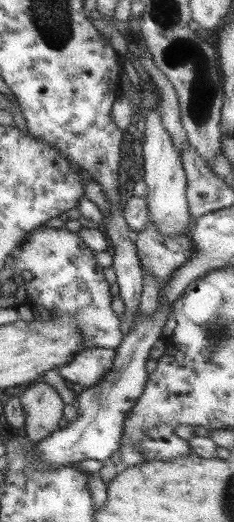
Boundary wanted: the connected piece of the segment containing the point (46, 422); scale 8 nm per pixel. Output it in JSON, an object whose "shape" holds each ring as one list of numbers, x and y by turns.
{"shape":[[41,380,34,381,20,394,19,400,28,441,35,444,58,430,64,407,54,388]]}

